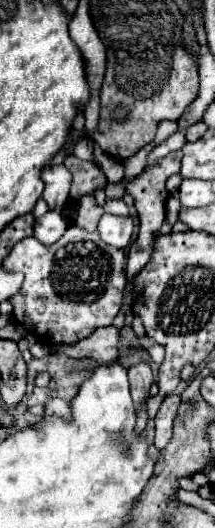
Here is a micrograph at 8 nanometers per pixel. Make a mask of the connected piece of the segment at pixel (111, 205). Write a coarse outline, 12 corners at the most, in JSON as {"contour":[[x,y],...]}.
{"contour":[[106,198],[104,210],[110,214],[128,214],[122,198]]}

